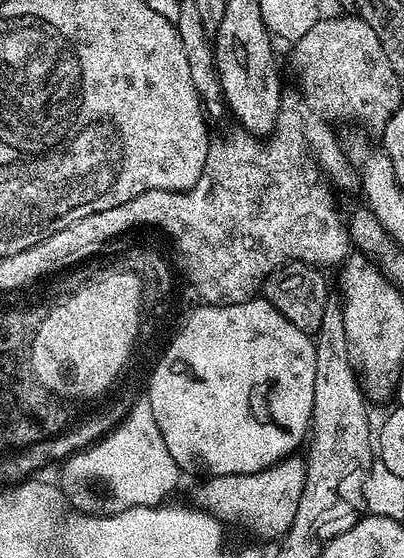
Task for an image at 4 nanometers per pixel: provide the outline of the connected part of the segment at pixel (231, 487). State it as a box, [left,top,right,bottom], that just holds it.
[196,454,305,541]

